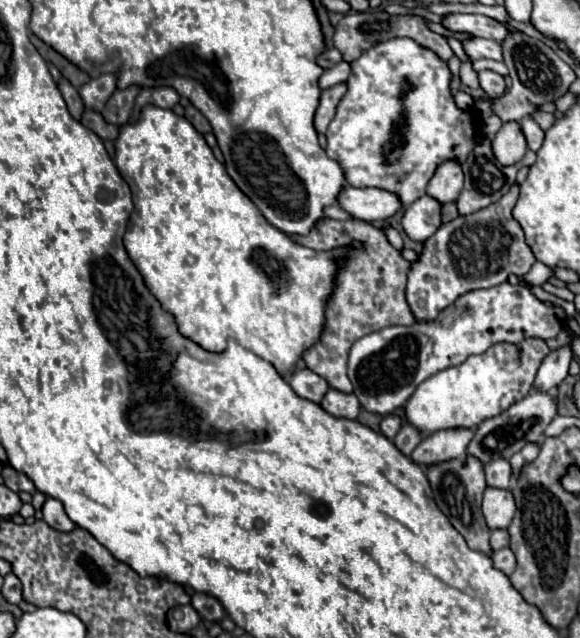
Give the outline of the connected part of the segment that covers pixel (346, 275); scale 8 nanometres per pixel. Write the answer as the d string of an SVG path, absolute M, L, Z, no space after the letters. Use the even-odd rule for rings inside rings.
M322 220L310 236L290 236L302 246L314 248L314 250L332 250L336 246L348 244L350 240L360 240L364 242L364 250L354 250L344 266L338 272L336 280L336 290L334 296L330 298L330 304L326 308L326 328L316 346L306 350L304 362L306 366L322 376L330 388L352 394L352 384L346 376L346 362L348 362L348 352L350 346L376 330L382 330L386 326L410 326L414 324L414 316L406 304L404 290L406 290L406 272L410 268L410 262L402 258L402 254L388 242L382 230L370 226L368 222L362 220Z

